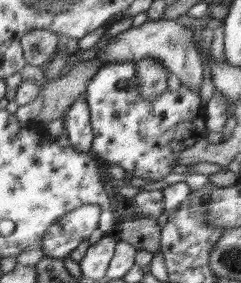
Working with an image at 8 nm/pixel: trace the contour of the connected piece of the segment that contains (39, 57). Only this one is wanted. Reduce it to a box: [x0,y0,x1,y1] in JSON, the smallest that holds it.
[19,29,59,66]

